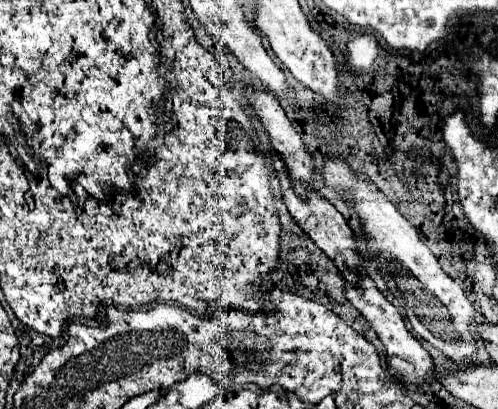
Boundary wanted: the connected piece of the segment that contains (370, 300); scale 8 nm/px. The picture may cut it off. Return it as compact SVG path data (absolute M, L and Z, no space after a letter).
M364 275L358 287L346 285L346 297L348 301L368 319L368 323L372 325L372 329L378 333L378 337L382 339L384 347L386 347L386 357L388 357L388 369L390 373L394 373L396 377L400 377L402 381L408 381L410 385L416 385L416 379L428 379L436 375L436 367L434 367L434 359L430 357L430 353L422 347L422 343L406 329L404 319L400 315L400 311L378 291L376 283Z

